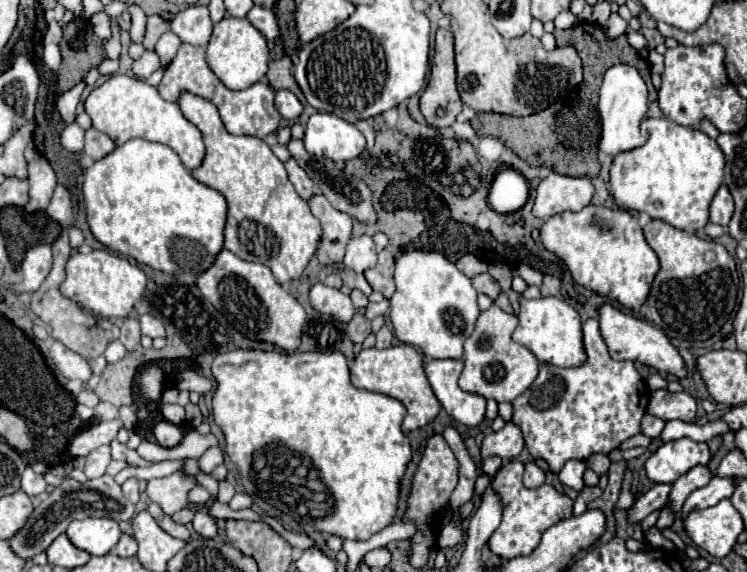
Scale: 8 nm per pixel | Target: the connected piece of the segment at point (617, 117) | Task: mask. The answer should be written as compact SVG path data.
M616 65L610 67L604 73L604 81L600 87L600 99L598 99L598 113L602 119L602 137L598 151L606 153L610 157L616 157L624 151L632 151L636 147L642 147L646 139L640 133L640 121L644 119L648 111L648 89L640 73L630 65Z

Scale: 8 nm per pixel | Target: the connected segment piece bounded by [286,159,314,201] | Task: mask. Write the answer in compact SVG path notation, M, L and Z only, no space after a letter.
M290 159L286 163L286 171L288 171L288 177L290 177L290 183L294 185L294 189L298 191L298 195L304 199L304 201L310 201L314 197L314 183L312 179L304 173L304 169L294 161Z

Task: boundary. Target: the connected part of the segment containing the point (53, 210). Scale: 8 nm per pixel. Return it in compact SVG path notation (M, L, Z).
M58 185L54 195L52 195L52 201L46 209L46 213L56 221L60 223L64 229L66 227L74 227L74 215L72 215L72 201L70 201L70 193L64 185Z

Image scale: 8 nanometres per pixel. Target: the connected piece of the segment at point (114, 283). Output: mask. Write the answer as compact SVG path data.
M104 249L90 253L74 251L68 259L66 281L60 285L60 291L68 299L96 311L106 319L126 319L146 291L146 275L140 267L130 265L130 261L122 255L114 255Z

